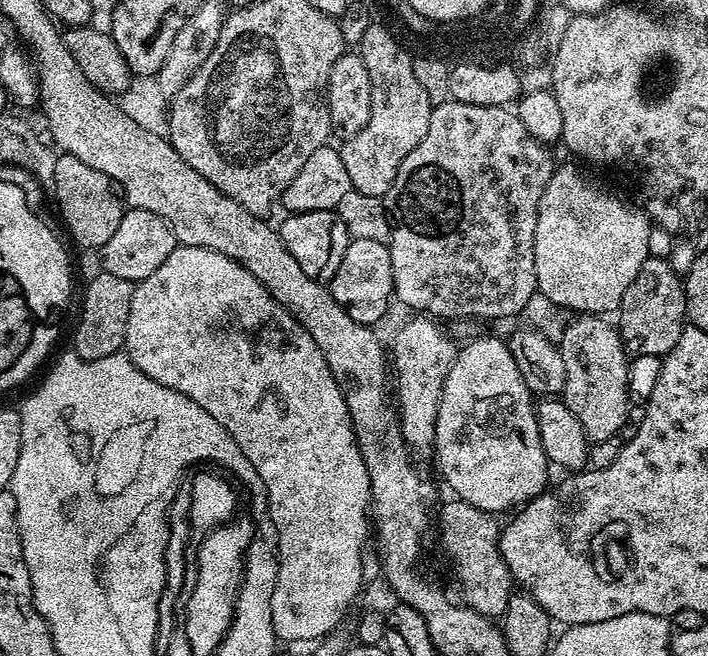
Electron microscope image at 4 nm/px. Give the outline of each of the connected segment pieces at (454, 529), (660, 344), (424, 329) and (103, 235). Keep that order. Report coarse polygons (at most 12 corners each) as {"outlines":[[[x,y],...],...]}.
{"outlines":[[[449,499],[440,544],[463,599],[503,617],[514,582],[491,512]],[[648,257],[623,294],[627,354],[660,358],[688,319],[681,277]],[[432,318],[390,344],[402,438],[436,443],[438,402],[455,344]],[[56,157],[54,203],[73,242],[110,242],[126,201],[82,158]]]}

